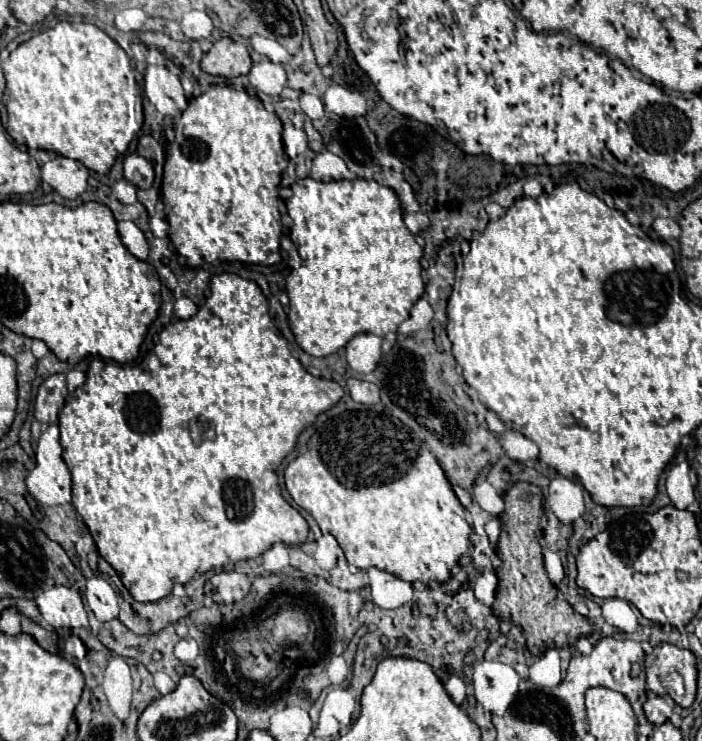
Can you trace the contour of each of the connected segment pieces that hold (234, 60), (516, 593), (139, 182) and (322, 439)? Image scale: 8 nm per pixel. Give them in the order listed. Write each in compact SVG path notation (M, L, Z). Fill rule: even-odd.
M230 37L218 39L212 49L202 57L200 61L202 71L210 75L220 75L220 77L238 77L246 75L252 67L252 59L248 53L248 47L240 41L234 41Z
M516 483L506 491L504 501L506 509L500 515L501 533L497 545L502 564L496 569L498 591L492 611L498 619L508 619L522 629L532 655L542 655L552 647L572 647L578 637L592 633L592 625L586 617L578 615L568 601L558 599L558 589L546 575L540 547L540 517L544 515L542 493L530 483Z
M132 153L124 159L124 179L138 189L150 189L155 179L154 165L148 159Z
M346 411L330 421L326 421L322 427L316 429L316 433L312 435L310 443L308 443L308 449L306 453L298 455L284 471L284 483L286 483L286 489L290 493L290 497L294 499L294 503L298 507L302 507L304 511L308 511L318 527L322 531L328 531L330 535L336 537L338 545L342 547L346 559L350 565L358 567L358 569L370 569L370 567L378 567L382 571L388 571L408 583L415 581L421 581L424 584L430 583L446 583L450 579L450 571L458 565L458 559L464 551L470 549L470 535L472 535L472 527L468 525L466 517L464 517L464 507L460 505L454 489L448 485L448 479L444 475L444 471L440 469L436 457L430 453L430 449L412 435L412 431L396 417L392 415L386 415L386 413L376 413L376 411Z

